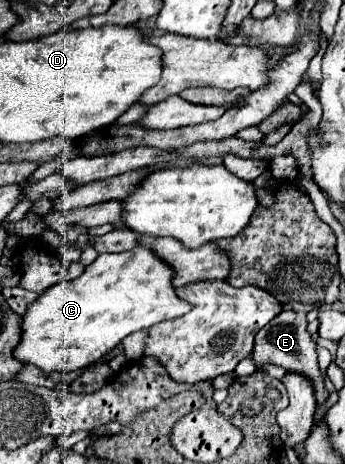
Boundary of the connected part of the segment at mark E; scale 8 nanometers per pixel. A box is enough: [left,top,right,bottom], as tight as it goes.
[252,312,328,404]

